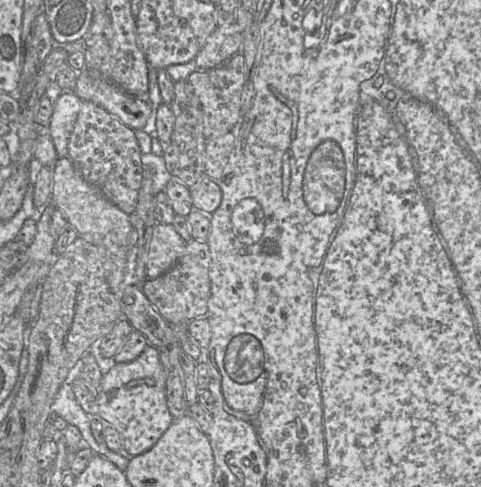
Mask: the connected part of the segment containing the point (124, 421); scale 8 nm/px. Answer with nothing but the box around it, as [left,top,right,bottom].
[89,345,173,456]

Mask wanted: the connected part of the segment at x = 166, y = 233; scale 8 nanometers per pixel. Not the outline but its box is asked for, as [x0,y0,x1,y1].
[146,223,186,279]

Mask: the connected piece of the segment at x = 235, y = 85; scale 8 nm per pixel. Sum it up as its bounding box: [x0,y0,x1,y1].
[187,52,246,141]

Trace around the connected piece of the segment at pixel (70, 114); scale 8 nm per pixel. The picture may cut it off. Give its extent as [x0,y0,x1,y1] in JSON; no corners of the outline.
[46,91,82,158]

